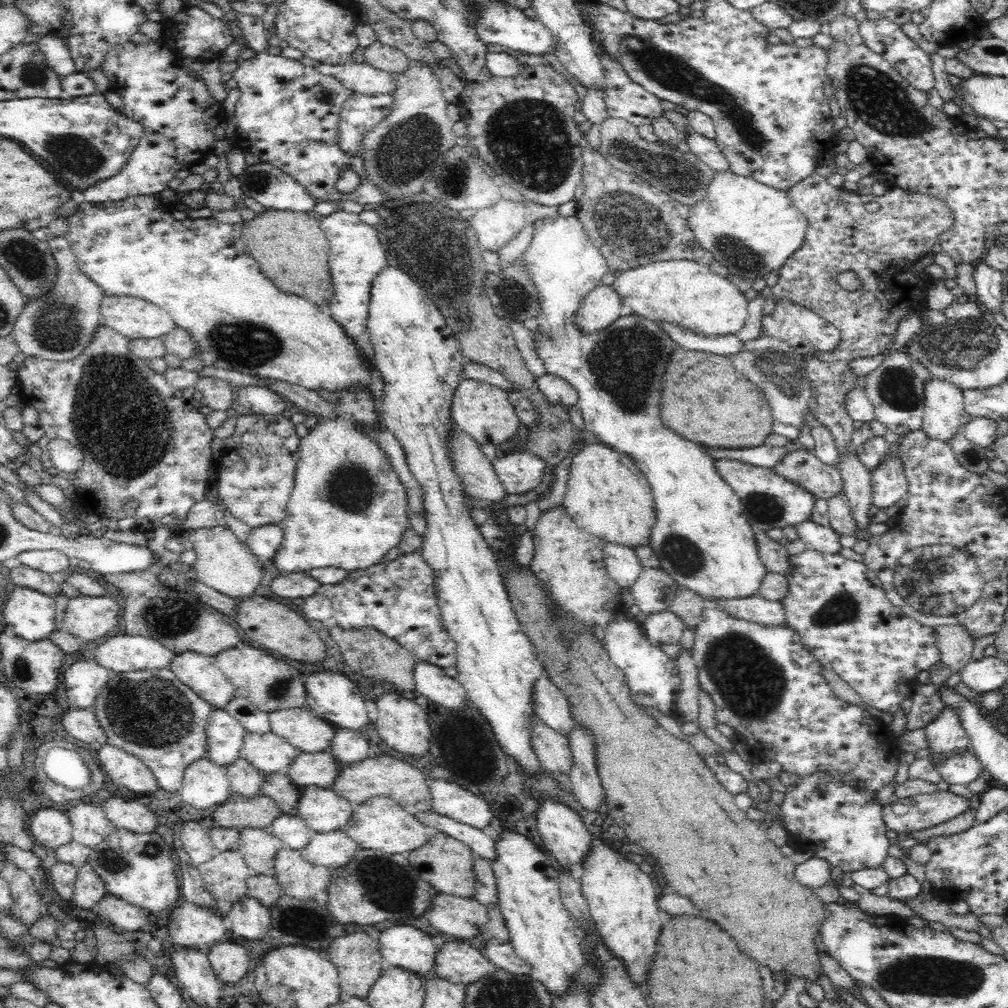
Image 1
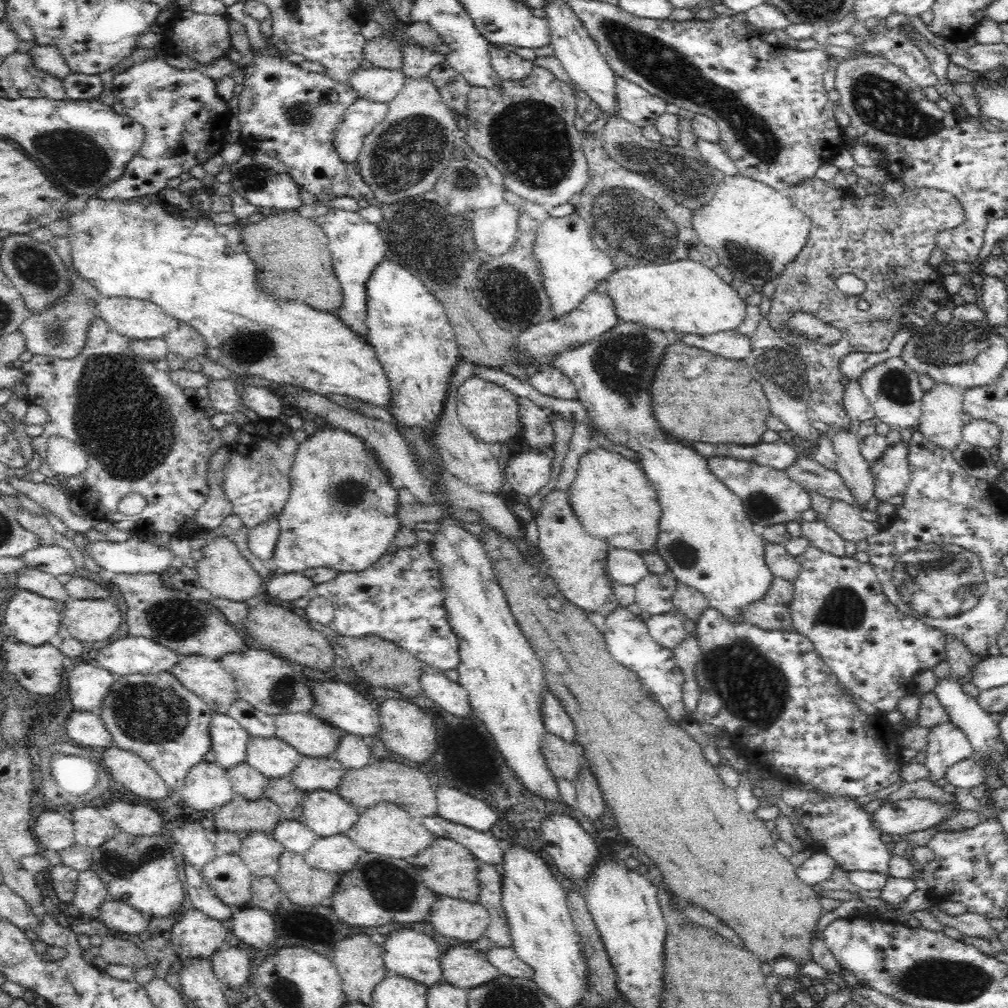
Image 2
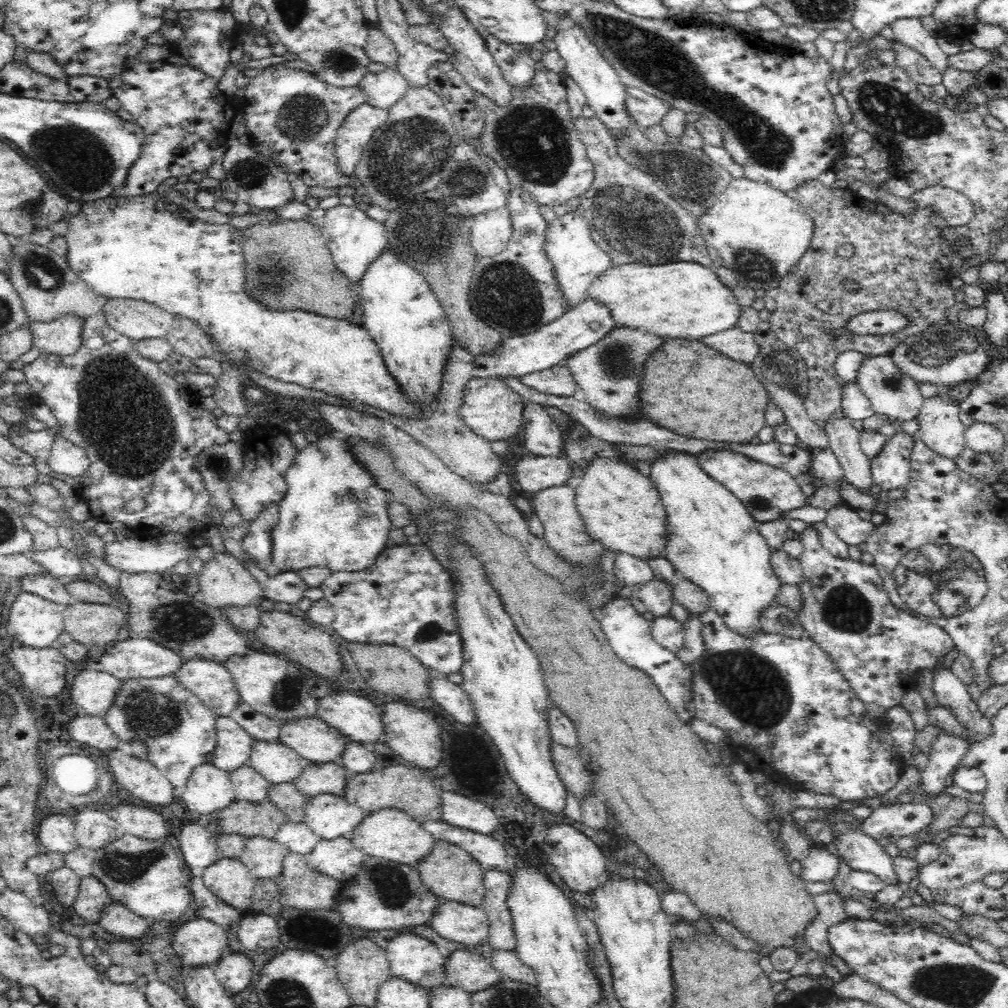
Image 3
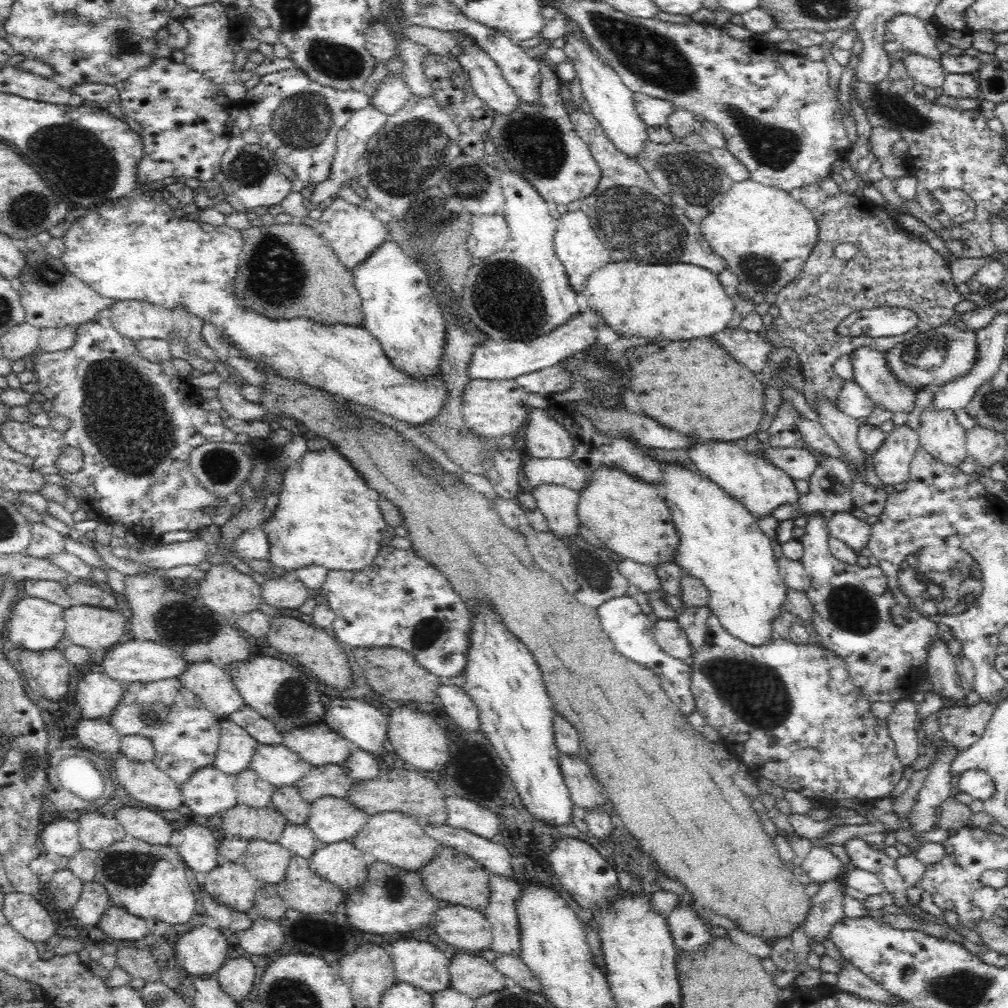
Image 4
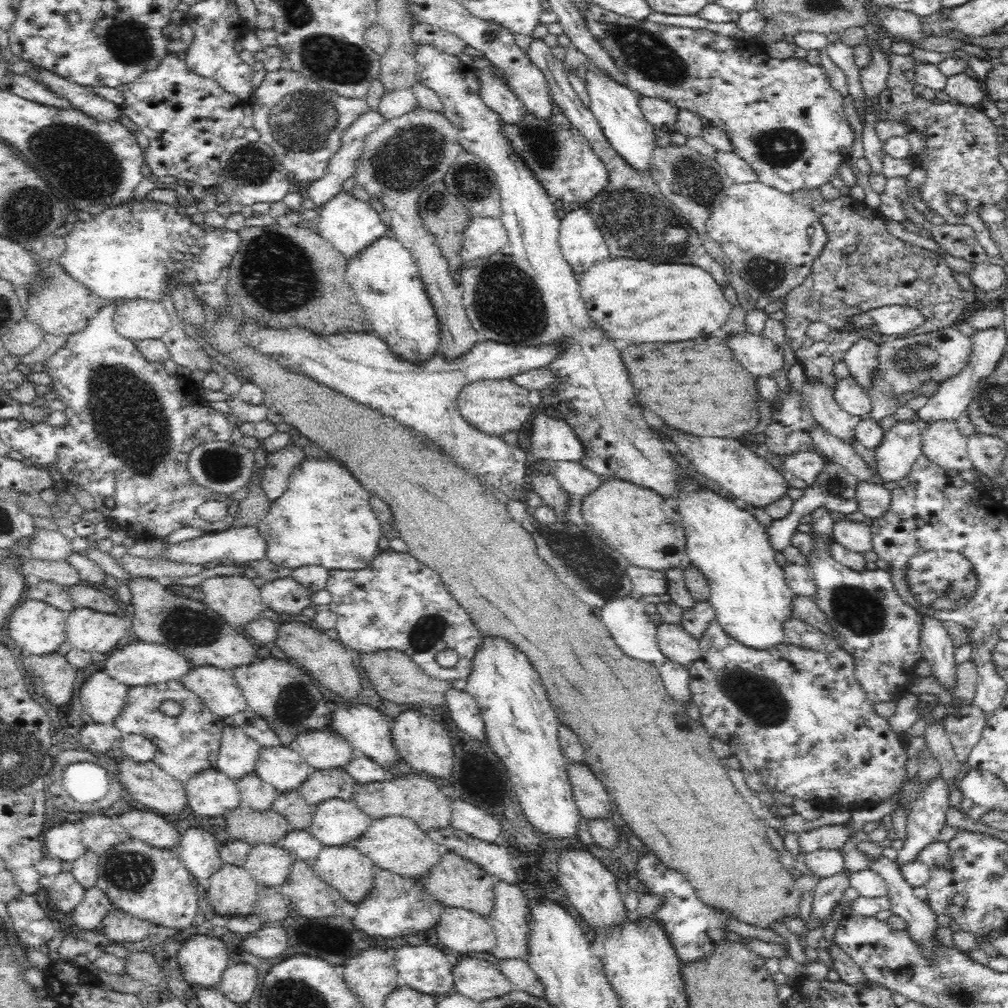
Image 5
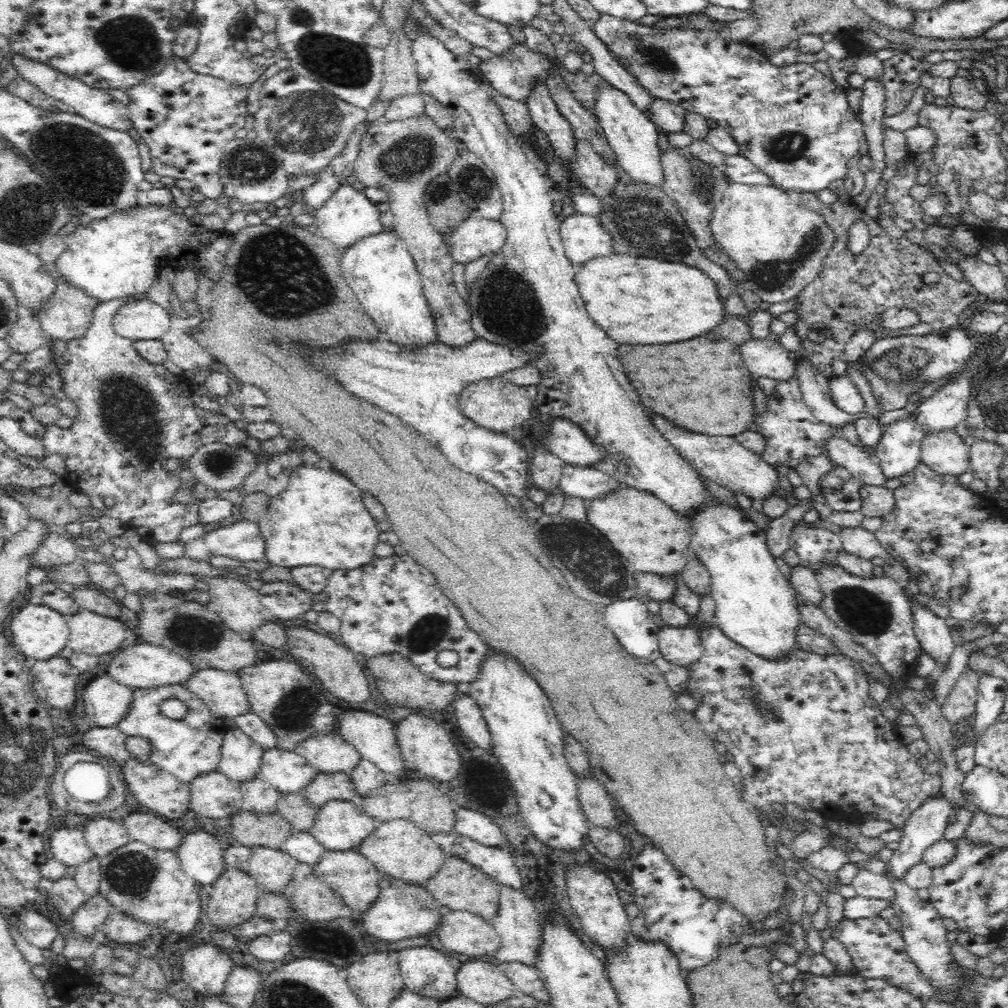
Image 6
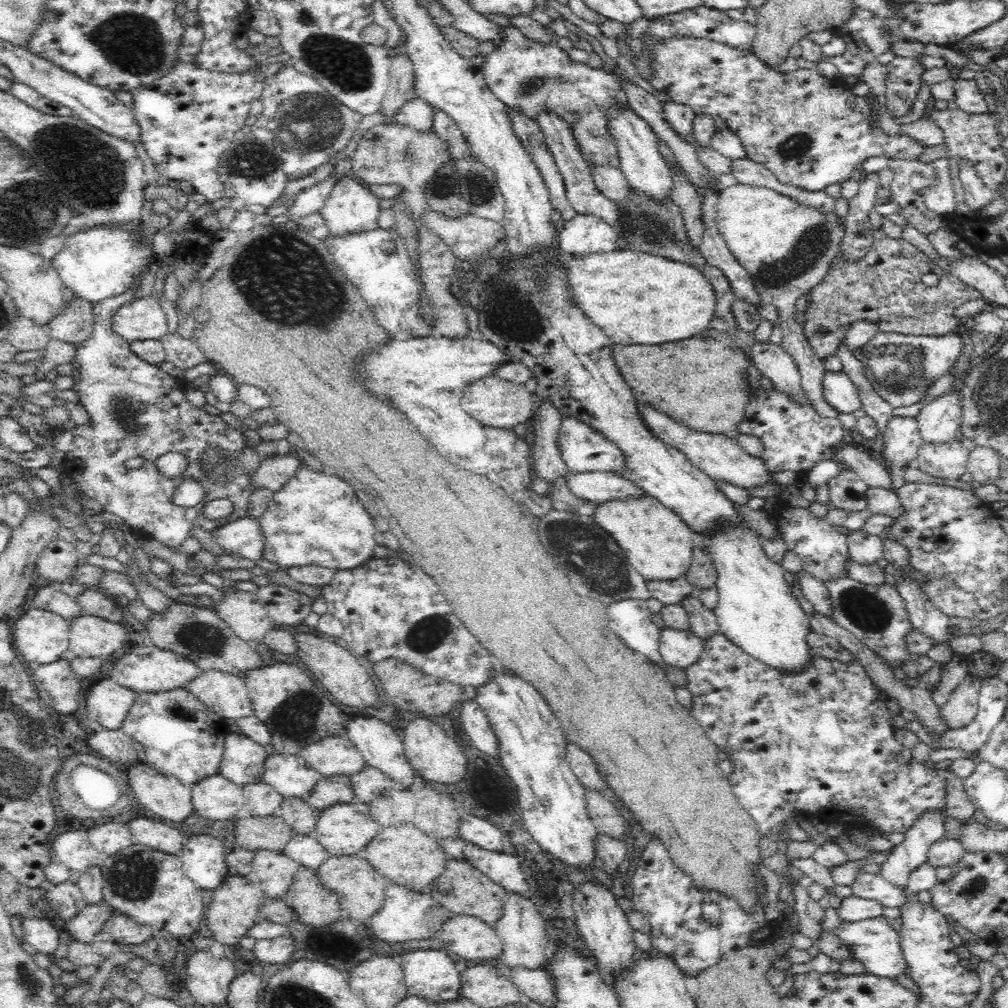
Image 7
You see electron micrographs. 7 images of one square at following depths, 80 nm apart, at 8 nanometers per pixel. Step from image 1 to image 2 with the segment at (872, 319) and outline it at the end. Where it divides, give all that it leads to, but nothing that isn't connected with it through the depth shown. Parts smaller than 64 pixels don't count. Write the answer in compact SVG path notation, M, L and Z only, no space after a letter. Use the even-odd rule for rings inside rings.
M814 176L792 186L785 191L792 199L796 208L810 218L812 226L806 246L792 262L788 262L775 280L776 288L772 296L771 309L767 316L770 326L788 344L795 346L802 356L808 379L809 394L808 416L810 420L818 420L830 426L829 432L839 428L849 429L851 419L843 405L843 394L850 382L840 372L840 361L851 352L865 352L878 354L884 352L891 344L891 340L900 332L902 326L913 324L915 328L922 328L930 321L934 321L934 314L942 308L950 294L945 288L938 286L942 274L938 268L928 263L937 237L942 231L953 229L964 224L964 207L960 200L938 189L904 190L898 196L887 194L868 194L858 197L851 188L836 188L833 182L826 182ZM842 274L853 274L865 282L865 292L857 296L844 294L836 286L836 278ZM794 312L805 312L815 316L822 322L829 323L842 331L842 340L831 345L824 345L818 341L810 341L808 337L790 329L784 329L784 322Z

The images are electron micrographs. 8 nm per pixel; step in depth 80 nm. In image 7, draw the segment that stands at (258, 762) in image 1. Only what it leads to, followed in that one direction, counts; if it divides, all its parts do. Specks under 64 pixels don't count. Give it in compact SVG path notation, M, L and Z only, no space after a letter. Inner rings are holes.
M269 754L264 764L261 780L273 786L278 794L286 798L304 798L316 786L323 776L307 765L306 759L299 754Z

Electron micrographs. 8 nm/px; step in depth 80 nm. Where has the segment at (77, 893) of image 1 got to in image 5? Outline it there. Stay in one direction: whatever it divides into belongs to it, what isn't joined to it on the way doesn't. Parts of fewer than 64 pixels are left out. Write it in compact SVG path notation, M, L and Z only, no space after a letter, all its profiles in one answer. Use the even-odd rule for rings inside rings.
M92 886L85 890L82 902L72 912L75 926L79 930L95 931L104 916L115 906L103 890Z

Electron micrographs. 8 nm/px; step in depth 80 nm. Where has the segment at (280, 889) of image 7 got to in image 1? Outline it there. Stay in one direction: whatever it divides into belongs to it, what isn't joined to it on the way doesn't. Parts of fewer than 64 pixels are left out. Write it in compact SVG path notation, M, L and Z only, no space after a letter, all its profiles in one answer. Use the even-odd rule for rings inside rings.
M238 828L238 850L245 863L255 874L273 875L274 858L282 849L283 842L272 835L268 829Z

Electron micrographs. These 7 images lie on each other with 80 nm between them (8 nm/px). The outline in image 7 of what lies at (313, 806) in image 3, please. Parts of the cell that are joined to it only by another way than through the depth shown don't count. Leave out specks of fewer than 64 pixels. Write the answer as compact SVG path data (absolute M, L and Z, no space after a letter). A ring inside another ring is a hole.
M342 803L332 804L326 810L320 811L316 828L310 832L310 836L316 839L331 855L350 856L362 853L366 844L376 838L376 834L383 826L374 822L370 816L370 805L366 803Z

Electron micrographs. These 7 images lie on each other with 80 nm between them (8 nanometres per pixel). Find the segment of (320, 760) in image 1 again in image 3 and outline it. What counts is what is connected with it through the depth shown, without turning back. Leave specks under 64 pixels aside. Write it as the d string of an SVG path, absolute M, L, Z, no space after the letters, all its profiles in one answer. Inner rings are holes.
M309 762L308 768L294 778L296 789L307 798L316 794L343 796L349 776L342 764L335 762Z

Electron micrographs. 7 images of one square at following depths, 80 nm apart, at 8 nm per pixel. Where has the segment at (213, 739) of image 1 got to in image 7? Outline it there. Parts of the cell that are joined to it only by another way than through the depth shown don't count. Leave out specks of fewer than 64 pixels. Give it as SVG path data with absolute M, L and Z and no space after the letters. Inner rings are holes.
M230 732L225 738L219 774L240 787L260 782L268 751L269 747L245 734Z

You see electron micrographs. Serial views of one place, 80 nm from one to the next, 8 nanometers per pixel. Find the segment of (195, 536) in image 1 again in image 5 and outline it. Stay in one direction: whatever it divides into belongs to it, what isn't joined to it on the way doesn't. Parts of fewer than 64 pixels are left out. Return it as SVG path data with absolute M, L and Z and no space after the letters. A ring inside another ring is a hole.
M244 575L206 578L198 588L204 604L240 633L245 631L244 624L260 618L266 610L261 590Z

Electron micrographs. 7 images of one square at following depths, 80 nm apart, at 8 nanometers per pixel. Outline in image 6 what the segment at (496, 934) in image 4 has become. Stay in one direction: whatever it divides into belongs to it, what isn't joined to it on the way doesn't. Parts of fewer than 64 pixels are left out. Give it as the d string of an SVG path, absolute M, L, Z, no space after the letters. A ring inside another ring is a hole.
M501 886L497 912L489 921L500 937L500 948L494 954L498 962L520 962L525 966L535 966L542 935L542 918L543 916L536 911L534 902L524 891Z

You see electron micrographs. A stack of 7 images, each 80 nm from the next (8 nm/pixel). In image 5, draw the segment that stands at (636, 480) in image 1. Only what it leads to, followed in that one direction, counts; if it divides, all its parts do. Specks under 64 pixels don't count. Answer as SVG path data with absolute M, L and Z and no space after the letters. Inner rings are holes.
M602 477L602 485L582 499L582 515L588 528L615 548L630 565L666 571L686 564L686 532L673 503L652 489L617 478Z

